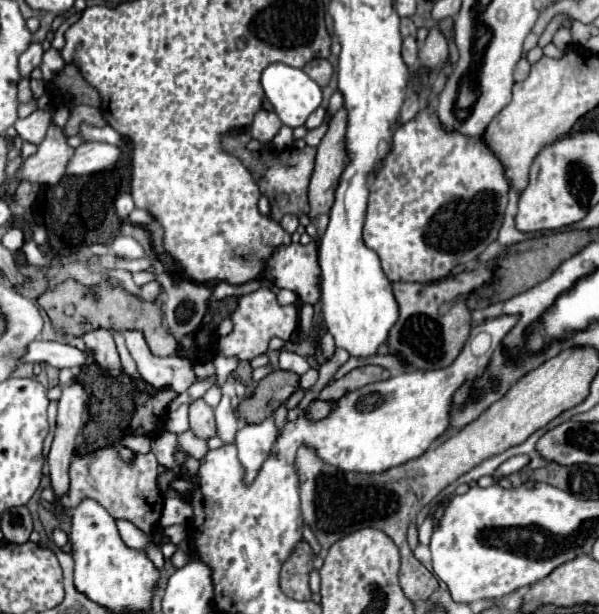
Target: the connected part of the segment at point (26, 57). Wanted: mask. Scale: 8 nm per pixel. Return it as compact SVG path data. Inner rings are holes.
M31 44L31 46L19 56L19 72L21 72L23 78L29 78L31 70L41 64L41 56L43 56L41 44Z

